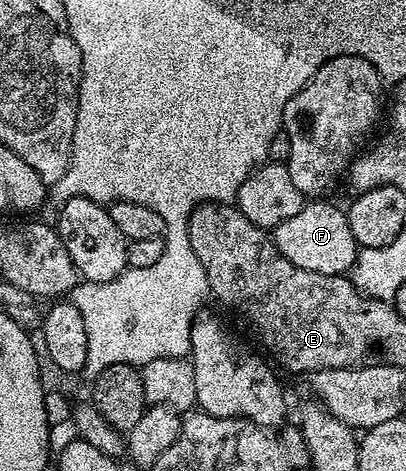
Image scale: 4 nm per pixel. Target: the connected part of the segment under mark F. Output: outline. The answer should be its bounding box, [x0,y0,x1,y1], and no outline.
[273,200,361,277]

